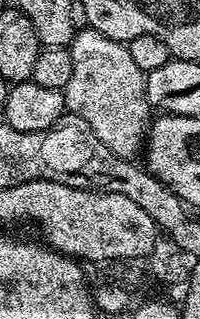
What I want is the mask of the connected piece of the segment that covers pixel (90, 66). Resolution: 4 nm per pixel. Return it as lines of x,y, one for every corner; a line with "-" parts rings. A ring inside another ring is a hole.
88,26
82,29
68,45
71,78
63,89
66,109
82,124
86,124
99,138
99,142
113,151
114,156
136,157
137,143
140,140
142,143
147,132
146,73
135,66
128,47
122,41
100,36

